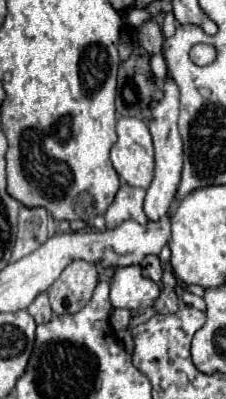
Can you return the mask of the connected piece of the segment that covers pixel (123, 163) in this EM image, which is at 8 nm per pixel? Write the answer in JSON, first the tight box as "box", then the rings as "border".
{"box":[112,117,154,189],"border":[[[136,117],[118,119],[118,141],[112,147],[112,165],[132,187],[148,189],[154,173],[154,149],[146,123]]]}

